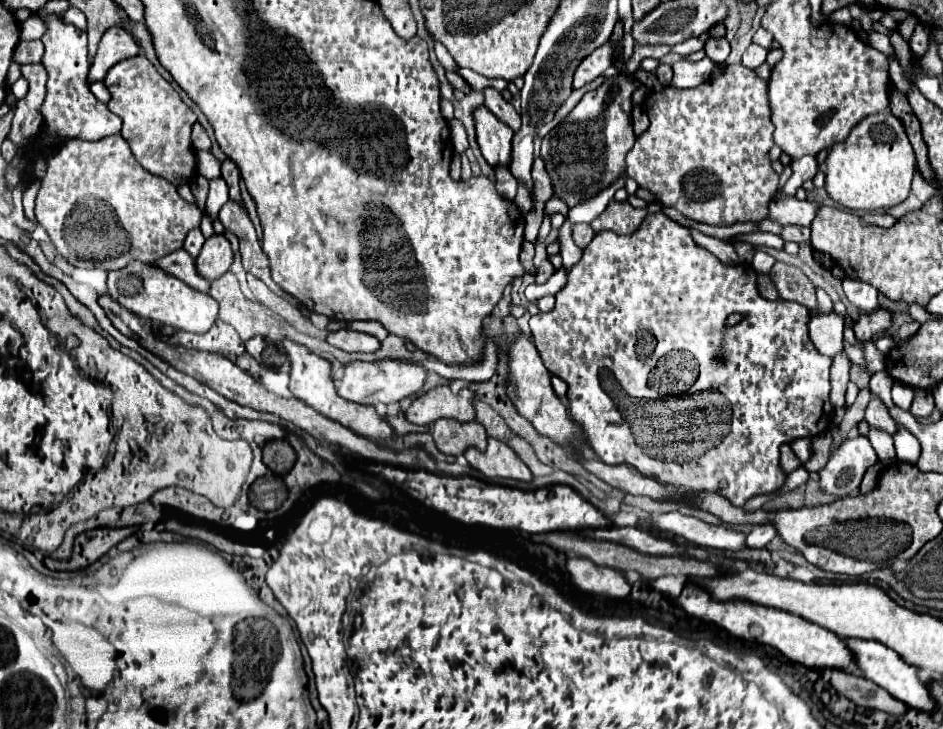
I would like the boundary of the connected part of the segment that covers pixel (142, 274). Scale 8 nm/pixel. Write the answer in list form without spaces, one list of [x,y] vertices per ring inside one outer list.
[[[131,262],[121,270],[109,270],[107,294],[137,316],[149,318],[163,326],[171,326],[175,330],[185,330],[195,334],[207,332],[217,320],[217,312],[219,312],[219,304],[209,294],[197,292],[179,278],[169,276],[163,270],[157,270],[155,266],[143,262]]]

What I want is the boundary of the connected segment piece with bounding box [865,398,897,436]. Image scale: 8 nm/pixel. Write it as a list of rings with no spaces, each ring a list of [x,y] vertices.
[[[873,398],[867,406],[867,412],[865,412],[865,422],[871,426],[871,428],[877,428],[877,430],[883,430],[887,434],[895,434],[897,432],[897,424],[893,422],[893,418],[887,414],[887,408],[883,406],[883,402],[879,398]]]

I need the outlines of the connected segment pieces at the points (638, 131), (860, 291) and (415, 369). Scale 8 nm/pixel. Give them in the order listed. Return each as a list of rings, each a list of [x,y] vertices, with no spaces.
[[[636,105],[633,107],[631,114],[633,122],[633,130],[636,136],[641,135],[649,126],[649,118],[642,106]]]
[[[845,278],[843,280],[843,292],[845,292],[847,300],[863,312],[873,312],[875,308],[879,308],[877,290],[867,282],[859,282],[855,278]]]
[[[379,360],[379,362],[351,362],[345,366],[343,376],[337,384],[337,394],[341,398],[357,404],[391,404],[415,396],[425,382],[425,368],[419,364],[407,364],[399,360]]]

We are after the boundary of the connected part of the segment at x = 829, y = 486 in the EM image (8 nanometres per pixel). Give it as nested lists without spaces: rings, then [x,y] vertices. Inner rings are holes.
[[[865,436],[845,440],[831,452],[825,468],[819,472],[819,490],[845,498],[857,492],[861,478],[869,466],[877,462],[877,454]]]

